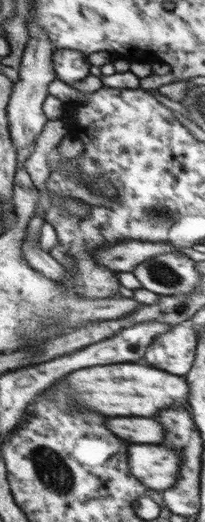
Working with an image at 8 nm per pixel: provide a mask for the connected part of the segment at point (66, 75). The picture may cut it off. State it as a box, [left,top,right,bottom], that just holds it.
[53,48,91,85]

